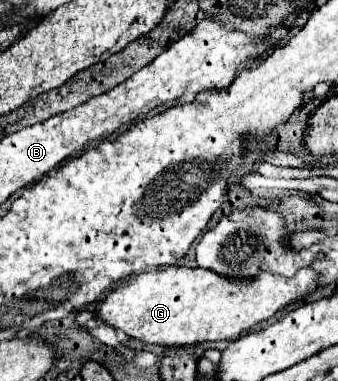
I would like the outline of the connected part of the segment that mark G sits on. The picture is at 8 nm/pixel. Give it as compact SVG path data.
M170 266L164 270L146 270L130 280L124 280L116 290L112 290L102 302L98 302L94 320L86 326L80 326L82 330L92 330L102 320L104 324L112 326L114 330L122 330L128 338L144 342L144 344L156 344L156 346L188 346L188 344L202 344L202 342L214 342L214 340L236 340L240 334L264 320L270 320L276 312L286 308L292 302L302 302L308 294L316 290L316 272L312 268L302 268L296 276L284 278L284 276L272 276L272 274L260 274L256 280L240 282L240 280L228 280L224 276L216 276L214 272L206 272L206 268L180 268Z

